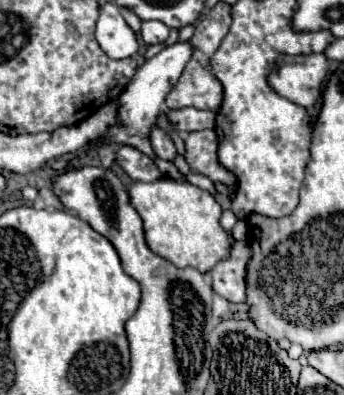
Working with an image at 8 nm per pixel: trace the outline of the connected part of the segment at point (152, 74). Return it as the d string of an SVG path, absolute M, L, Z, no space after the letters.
M178 41L166 49L162 49L158 55L154 55L152 59L148 59L132 77L132 81L128 83L128 87L124 89L124 93L118 97L120 101L120 113L118 113L118 123L116 127L112 127L108 131L108 139L116 141L116 143L126 143L132 145L136 149L140 149L142 153L146 153L148 157L154 159L154 163L158 165L158 169L162 171L164 177L172 177L178 181L184 181L184 177L180 175L180 171L176 169L174 163L168 161L160 161L154 157L152 149L150 149L150 129L156 123L156 117L164 111L164 99L168 95L168 91L174 87L174 83L178 81L178 77L182 75L188 59L192 57L192 43L190 41Z

